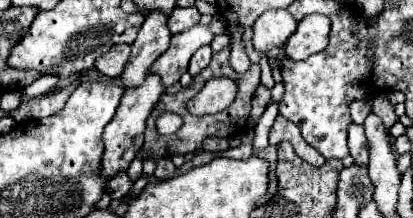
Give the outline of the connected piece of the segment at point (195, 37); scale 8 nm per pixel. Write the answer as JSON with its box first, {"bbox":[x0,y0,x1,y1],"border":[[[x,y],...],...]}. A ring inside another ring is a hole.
{"bbox":[150,24,214,86],"border":[[[196,24],[180,34],[174,34],[170,48],[162,56],[158,56],[158,60],[150,66],[150,72],[158,74],[164,86],[176,84],[180,76],[188,70],[188,62],[192,54],[200,46],[210,44],[212,38],[214,38],[214,32],[210,30],[210,26],[204,26],[204,24]]]}

